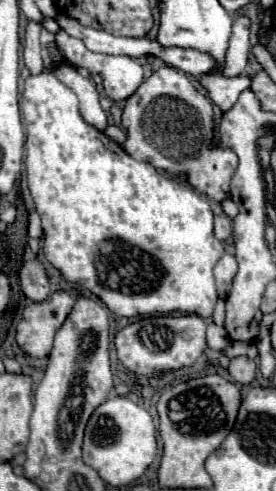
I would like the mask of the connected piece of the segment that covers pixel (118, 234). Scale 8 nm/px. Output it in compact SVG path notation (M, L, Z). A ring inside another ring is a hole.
M42 31L44 71L28 77L22 93L22 113L26 123L26 171L28 187L42 219L44 257L72 283L82 285L100 297L110 311L120 317L152 313L196 313L212 317L218 301L212 269L224 253L224 245L214 237L212 207L194 189L158 173L150 163L132 159L116 141L88 125L78 113L78 97L56 79L52 67L62 61L54 35Z

